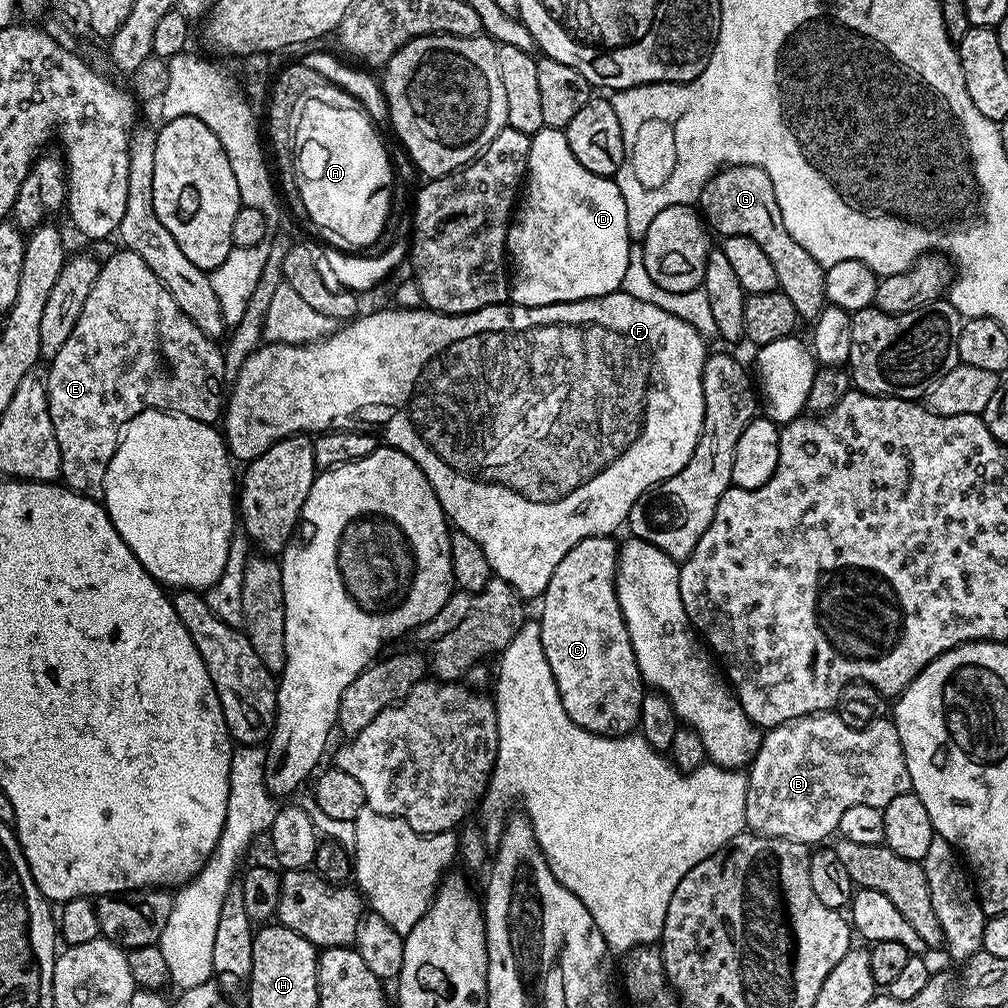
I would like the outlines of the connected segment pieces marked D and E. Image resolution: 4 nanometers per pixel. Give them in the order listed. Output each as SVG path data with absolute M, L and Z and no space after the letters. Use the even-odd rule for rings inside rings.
M540 128L531 137L530 154L528 155L528 174L522 185L522 195L518 200L518 207L515 209L514 215L508 226L508 247L506 249L507 259L510 261L510 300L512 304L521 304L523 308L537 308L538 306L550 306L551 304L569 304L575 300L594 300L601 296L608 296L612 292L621 291L620 283L622 277L626 275L626 262L628 261L628 250L630 241L628 239L628 231L626 230L626 202L622 198L622 190L616 185L615 179L610 176L599 176L590 170L586 170L586 166L582 166L582 162L578 162L578 158L574 158L574 150L570 150L570 142L566 138L564 129L562 128Z
M127 250L119 251L114 253L108 261L105 259L101 263L98 278L90 290L90 298L86 298L86 306L82 306L82 315L78 318L78 323L74 326L70 338L66 338L62 350L58 350L58 354L51 357L49 364L52 365L48 368L48 376L46 375L50 422L54 426L54 434L58 438L58 450L62 454L60 475L63 483L72 491L99 501L104 499L104 483L106 482L106 470L110 466L110 458L114 458L114 450L120 441L120 434L130 422L130 418L142 414L148 408L162 408L166 412L180 412L203 424L215 425L221 419L226 407L226 381L223 374L224 353L218 346L216 349L217 341L211 336L202 334L202 330L198 330L198 326L194 326L194 322L190 322L190 318L186 318L186 314L182 314L182 310L178 310L178 302L174 302L174 298L170 298L170 294L154 274L154 270L150 270L150 266L146 266L146 262L142 262L142 258L138 258L138 254Z

